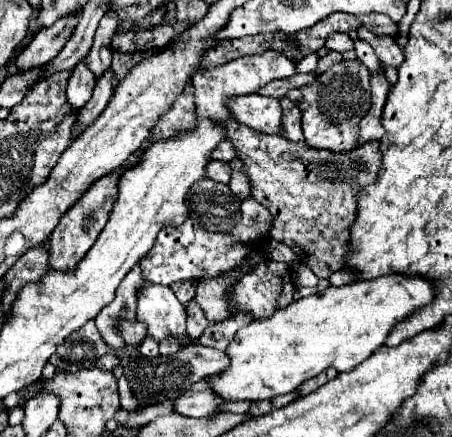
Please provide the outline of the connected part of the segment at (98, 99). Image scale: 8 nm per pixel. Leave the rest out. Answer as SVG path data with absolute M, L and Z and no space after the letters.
M108 70L108 74L96 84L94 94L92 94L92 98L88 100L88 104L80 110L80 114L78 114L78 124L76 124L76 130L72 130L72 134L82 134L84 128L86 128L88 124L92 124L92 122L102 114L102 110L106 108L106 104L108 104L110 98L112 98L112 94L114 94L114 72Z

